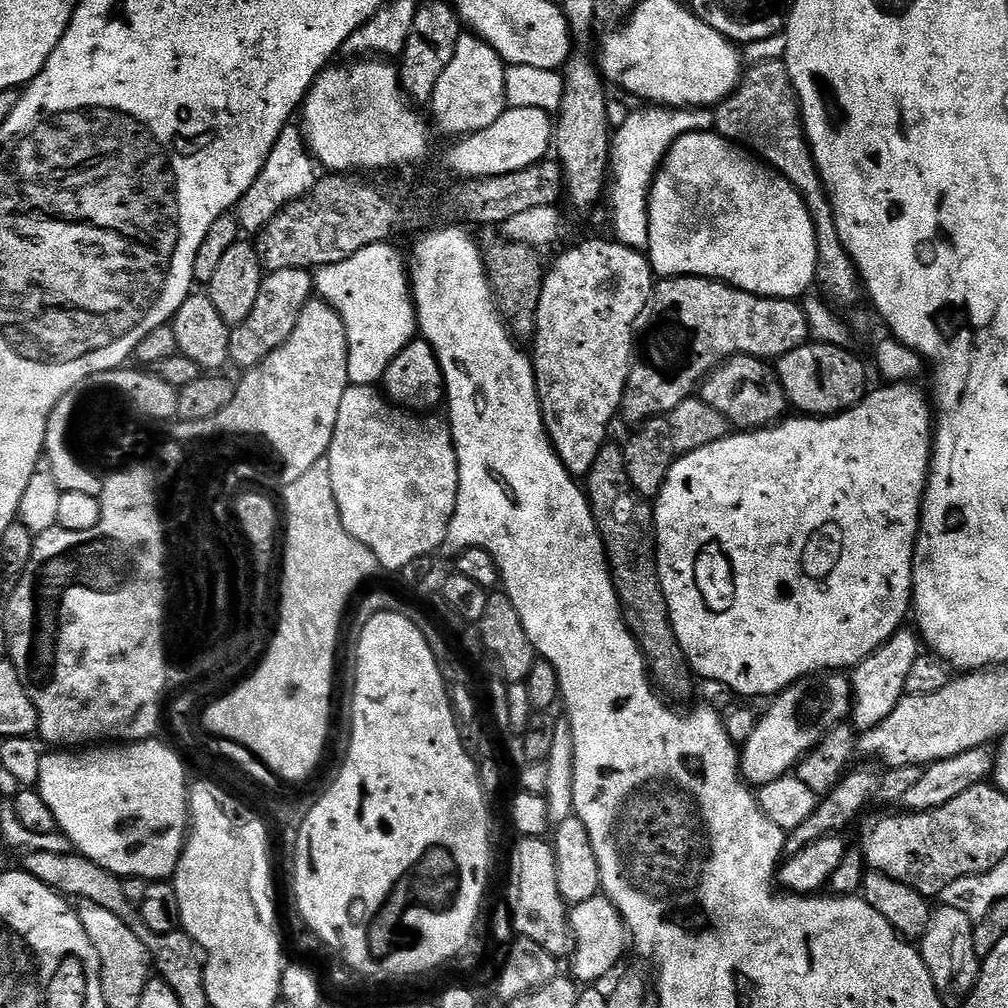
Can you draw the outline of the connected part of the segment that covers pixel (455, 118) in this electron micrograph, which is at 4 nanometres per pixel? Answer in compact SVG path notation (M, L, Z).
M475 34L461 35L458 46L454 50L454 58L446 70L442 70L442 78L438 78L438 86L434 86L434 94L430 101L431 119L448 136L463 138L474 132L481 132L494 122L498 122L509 107L506 94L506 65L485 40Z

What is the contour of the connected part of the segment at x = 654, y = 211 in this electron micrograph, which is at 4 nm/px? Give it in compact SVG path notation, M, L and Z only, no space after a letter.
M715 130L691 132L674 142L674 146L664 155L664 160L653 178L652 191L648 200L648 212L649 246L646 255L652 261L652 271L657 277L703 276L709 280L719 280L730 284L733 288L741 288L743 292L752 292L755 296L775 296L777 300L796 300L809 291L808 287L813 287L816 284L816 267L818 266L816 227L800 191L781 172L768 167L751 151L745 150L739 144L732 143Z

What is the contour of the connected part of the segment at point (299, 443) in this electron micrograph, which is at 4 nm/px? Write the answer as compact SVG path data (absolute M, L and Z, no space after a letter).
M313 298L306 306L302 318L298 318L298 326L294 326L294 334L290 334L290 338L286 338L284 345L278 350L274 350L274 354L270 354L270 358L266 358L258 366L247 369L241 376L244 377L242 377L241 380L239 378L236 384L234 398L231 399L228 406L222 408L221 412L218 413L218 418L214 424L199 424L198 426L194 426L191 423L185 423L182 428L183 432L186 434L195 434L206 430L211 431L214 426L216 428L227 428L233 431L239 429L240 432L263 432L268 436L268 439L276 442L277 448L280 448L280 450L284 452L285 460L288 462L287 481L302 478L302 474L306 474L306 470L310 470L310 466L314 466L314 462L318 462L327 457L328 447L334 438L334 426L338 426L338 410L342 407L342 394L346 394L346 390L350 387L348 382L348 339L346 338L346 326L342 322L342 318L327 300L323 298Z

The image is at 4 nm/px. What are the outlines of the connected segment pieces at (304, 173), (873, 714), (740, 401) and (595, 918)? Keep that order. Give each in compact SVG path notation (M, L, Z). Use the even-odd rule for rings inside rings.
M288 123L278 134L278 142L274 142L274 150L270 150L270 158L262 166L258 178L254 178L254 186L242 194L240 203L234 209L236 221L245 233L258 234L271 220L295 200L309 195L318 179L318 165L304 142L303 131L295 128L295 123Z
M901 630L895 632L882 647L851 669L853 705L850 724L857 733L869 732L871 728L890 718L890 714L894 714L894 706L898 706L898 702L906 694L906 678L921 655L922 641L919 635L915 631Z
M734 356L720 367L715 368L700 385L698 396L699 399L706 402L706 406L714 406L714 410L718 410L718 414L727 418L729 425L740 430L759 430L775 425L785 419L784 411L789 411L790 408L788 395L784 393L782 382L776 376L775 367L769 361L760 360L756 356Z
M603 894L571 907L569 929L573 934L574 943L572 951L574 964L571 975L580 984L599 983L598 980L608 975L615 968L630 942L630 933L620 912L612 900Z

